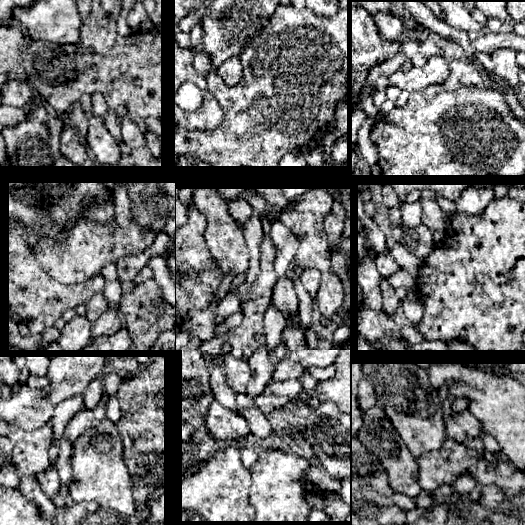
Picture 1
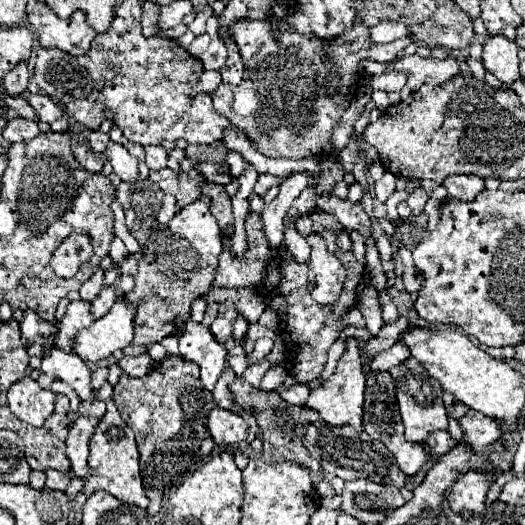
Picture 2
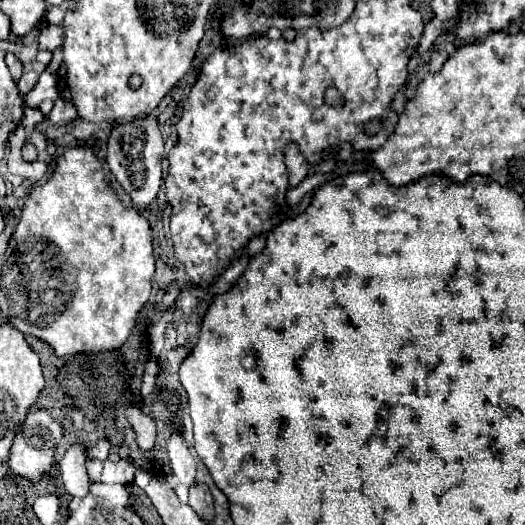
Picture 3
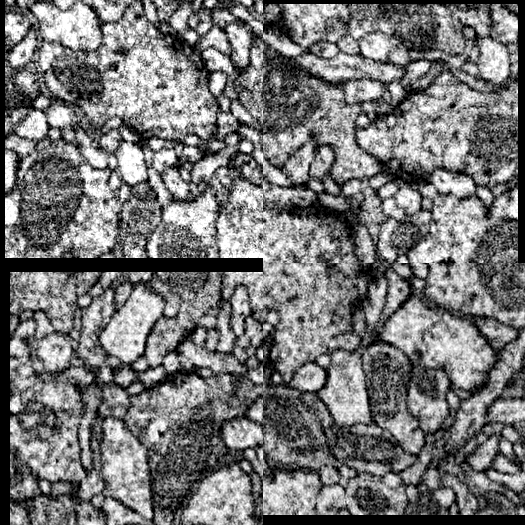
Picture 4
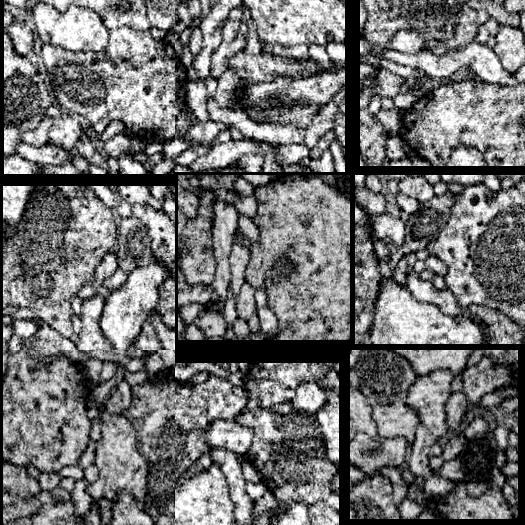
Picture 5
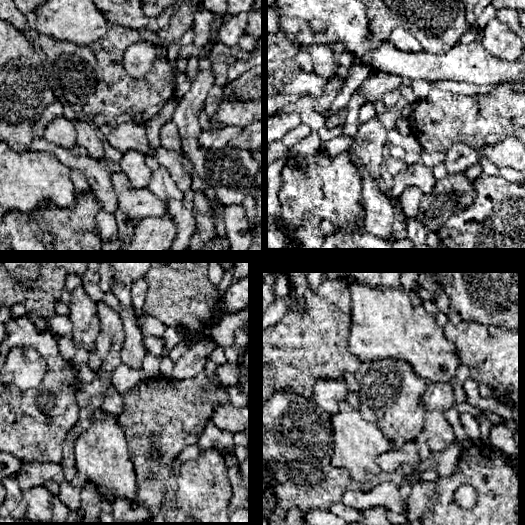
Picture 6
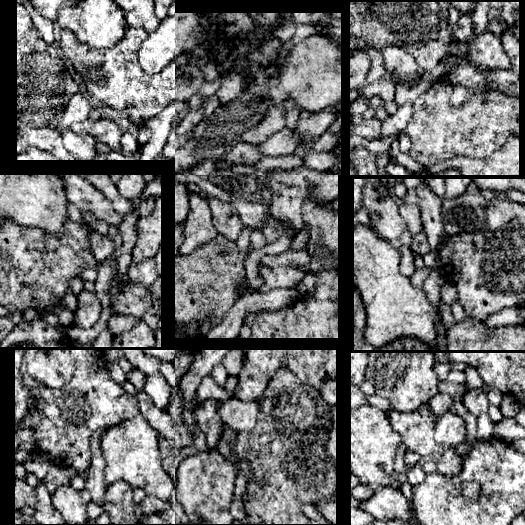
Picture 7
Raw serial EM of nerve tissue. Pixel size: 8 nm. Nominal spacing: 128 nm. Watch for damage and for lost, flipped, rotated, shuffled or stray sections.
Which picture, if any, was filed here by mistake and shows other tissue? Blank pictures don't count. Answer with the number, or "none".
3

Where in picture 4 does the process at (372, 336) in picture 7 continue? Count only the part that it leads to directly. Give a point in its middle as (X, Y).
(429, 336)

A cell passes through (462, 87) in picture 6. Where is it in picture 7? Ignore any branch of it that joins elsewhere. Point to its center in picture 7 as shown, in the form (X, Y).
(460, 95)

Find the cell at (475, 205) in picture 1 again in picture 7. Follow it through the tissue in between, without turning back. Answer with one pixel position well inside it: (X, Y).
(456, 185)

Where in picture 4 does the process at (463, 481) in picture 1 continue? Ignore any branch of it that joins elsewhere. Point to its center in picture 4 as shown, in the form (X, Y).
(503, 410)

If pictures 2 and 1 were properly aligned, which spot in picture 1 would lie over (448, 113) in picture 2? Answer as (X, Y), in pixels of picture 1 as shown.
(449, 114)

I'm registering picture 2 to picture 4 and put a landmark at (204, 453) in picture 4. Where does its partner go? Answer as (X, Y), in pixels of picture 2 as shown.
(194, 444)

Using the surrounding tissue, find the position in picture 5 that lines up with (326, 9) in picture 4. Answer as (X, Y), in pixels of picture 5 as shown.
(327, 2)

